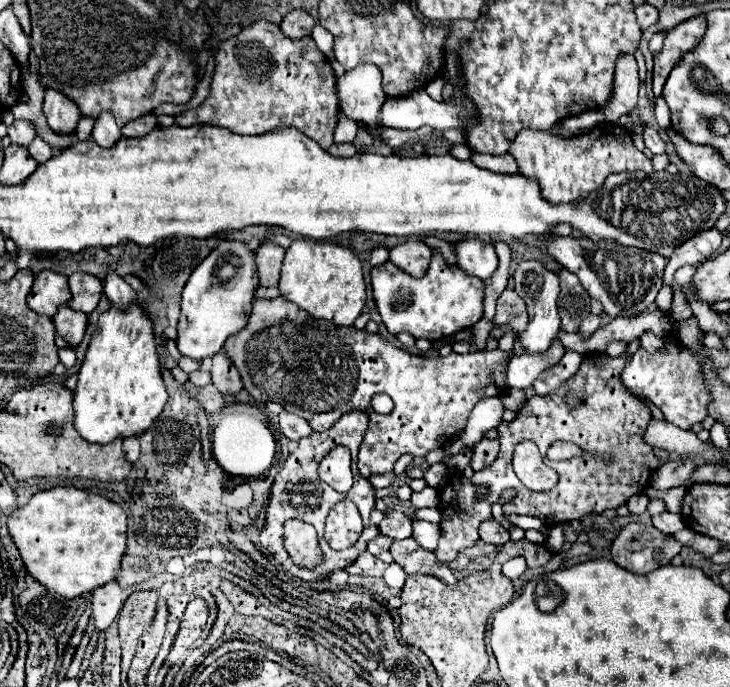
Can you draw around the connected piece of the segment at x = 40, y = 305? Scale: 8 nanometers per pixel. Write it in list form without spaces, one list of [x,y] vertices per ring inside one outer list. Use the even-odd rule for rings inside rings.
[[[43,270],[35,276],[33,288],[27,296],[27,306],[45,316],[55,316],[59,306],[67,304],[71,300],[67,276],[57,274],[53,270]]]

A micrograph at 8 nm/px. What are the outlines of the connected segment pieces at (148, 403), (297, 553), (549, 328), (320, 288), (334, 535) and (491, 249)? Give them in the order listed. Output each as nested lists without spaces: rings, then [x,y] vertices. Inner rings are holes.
[[[131,304],[125,310],[111,308],[99,316],[97,330],[89,342],[83,366],[79,370],[79,382],[75,388],[75,428],[87,442],[109,444],[115,438],[137,436],[147,430],[161,414],[167,402],[167,388],[161,376],[161,364],[155,348],[153,322],[139,304]]]
[[[289,520],[284,527],[284,546],[291,560],[303,568],[315,568],[323,564],[323,552],[317,542],[315,528],[301,520]]]
[[[523,260],[513,274],[513,282],[515,282],[515,292],[527,302],[527,308],[529,308],[529,326],[523,334],[517,334],[517,338],[521,340],[521,346],[527,352],[531,354],[545,352],[551,344],[551,338],[555,338],[555,334],[559,332],[559,310],[557,310],[559,276],[547,270],[537,260]]]
[[[295,240],[285,252],[279,290],[285,300],[305,308],[311,316],[329,320],[337,326],[353,326],[365,306],[365,280],[359,258],[353,250],[329,242]]]
[[[341,500],[335,504],[327,516],[325,540],[335,550],[345,550],[357,542],[361,536],[363,522],[357,506],[351,500]]]
[[[471,238],[471,240],[461,240],[451,244],[457,256],[457,266],[471,276],[477,276],[481,280],[491,278],[491,274],[497,270],[499,260],[495,254],[495,246],[487,244],[483,240]]]

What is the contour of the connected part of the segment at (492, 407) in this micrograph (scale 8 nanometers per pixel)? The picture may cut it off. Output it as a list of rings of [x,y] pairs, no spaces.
[[[497,396],[479,400],[467,420],[465,430],[445,446],[445,454],[455,456],[463,446],[477,444],[486,432],[496,429],[501,424],[503,412],[505,412],[503,402]]]

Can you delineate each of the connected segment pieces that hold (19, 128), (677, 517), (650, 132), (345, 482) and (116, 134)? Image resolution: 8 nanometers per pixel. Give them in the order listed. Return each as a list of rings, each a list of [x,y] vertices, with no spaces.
[[[15,120],[9,126],[9,138],[13,144],[21,144],[21,146],[29,146],[31,140],[37,136],[35,126],[27,120]]]
[[[663,512],[663,514],[657,514],[651,518],[653,520],[653,526],[665,534],[675,534],[679,530],[685,528],[683,520],[681,520],[681,514],[673,514],[673,512]]]
[[[645,126],[643,136],[645,136],[645,146],[647,146],[653,154],[663,154],[663,152],[667,150],[667,144],[661,140],[661,136],[657,134],[657,130],[655,130],[655,128]]]
[[[337,446],[335,450],[331,450],[319,464],[319,476],[337,492],[349,492],[349,488],[353,486],[349,448]]]
[[[103,112],[97,120],[95,120],[95,128],[93,128],[93,134],[95,142],[103,148],[111,148],[119,142],[121,138],[121,128],[115,124],[115,118],[109,114],[109,112]]]

